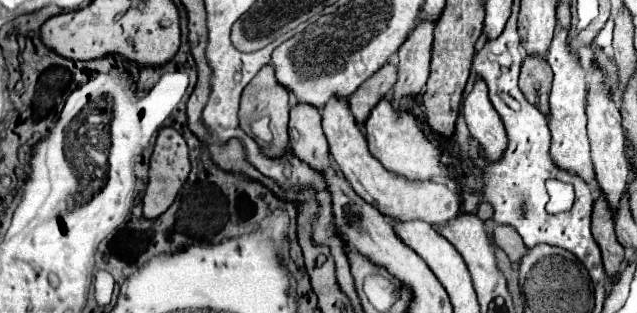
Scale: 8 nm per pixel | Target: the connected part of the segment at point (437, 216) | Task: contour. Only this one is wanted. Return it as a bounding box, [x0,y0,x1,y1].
[322,97,460,227]

